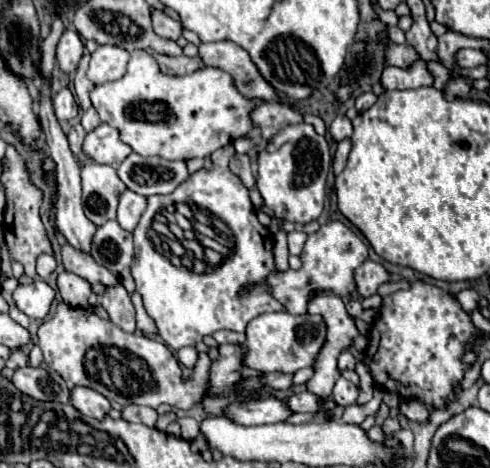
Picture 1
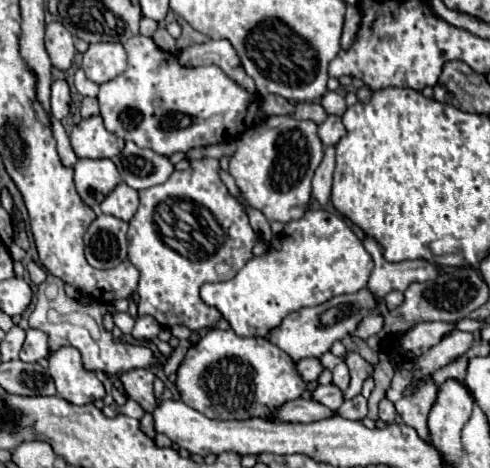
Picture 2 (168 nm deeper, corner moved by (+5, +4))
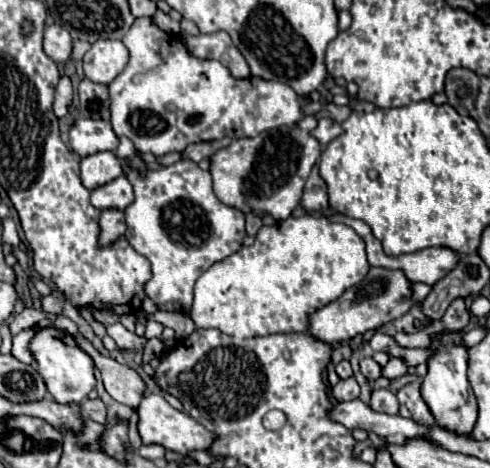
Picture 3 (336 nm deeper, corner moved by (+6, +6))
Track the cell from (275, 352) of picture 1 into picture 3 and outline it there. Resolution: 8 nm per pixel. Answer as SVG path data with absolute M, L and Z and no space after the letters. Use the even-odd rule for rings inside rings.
M369 268L367 276L351 286L341 298L323 306L321 310L309 316L309 334L317 336L323 342L345 342L367 330L377 330L379 326L401 318L413 306L411 300L411 282L401 270L389 268Z

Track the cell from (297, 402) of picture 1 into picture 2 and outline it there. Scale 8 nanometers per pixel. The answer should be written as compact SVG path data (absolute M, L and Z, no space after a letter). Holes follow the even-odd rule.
M334 384L314 388L314 392L312 392L312 400L316 400L316 402L328 406L330 410L338 410L338 408L342 406L342 402L344 402L344 398L342 398L342 390L338 390Z

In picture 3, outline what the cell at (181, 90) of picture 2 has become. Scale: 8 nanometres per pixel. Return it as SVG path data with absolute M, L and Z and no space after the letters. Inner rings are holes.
M137 18L129 32L123 36L123 44L127 46L131 58L125 70L109 84L111 126L117 136L127 136L129 140L133 140L139 152L163 156L169 152L181 152L187 144L193 142L221 140L225 136L255 138L265 130L273 130L279 126L297 126L297 122L305 118L303 106L309 102L309 98L299 96L289 84L269 80L265 92L263 88L255 86L251 78L235 78L231 76L229 68L223 66L219 60L201 60L193 56L177 34L167 34L159 30L151 18Z

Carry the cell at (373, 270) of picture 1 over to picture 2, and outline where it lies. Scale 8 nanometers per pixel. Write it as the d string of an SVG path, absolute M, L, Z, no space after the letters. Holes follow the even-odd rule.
M364 240L366 252L374 260L374 270L368 280L368 290L376 296L382 298L390 290L404 290L410 282L422 282L422 280L432 280L434 276L440 274L440 268L436 264L430 264L426 260L404 260L400 264L392 264L384 260L382 248L372 240Z

